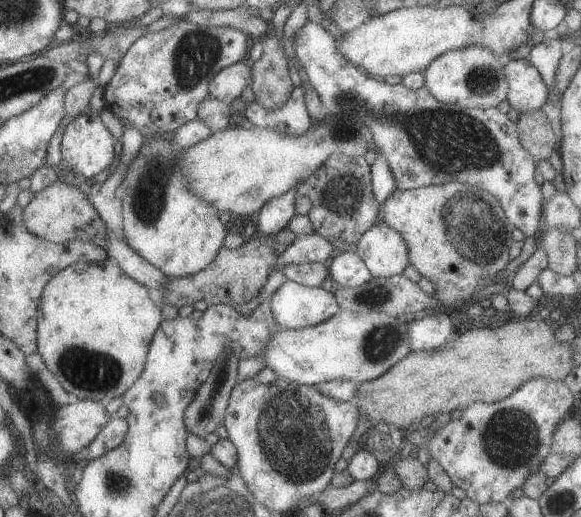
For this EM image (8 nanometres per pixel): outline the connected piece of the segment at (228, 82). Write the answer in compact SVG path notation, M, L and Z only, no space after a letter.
M236 62L221 69L209 83L208 98L230 104L242 95L243 87L251 83L251 71L245 63Z

